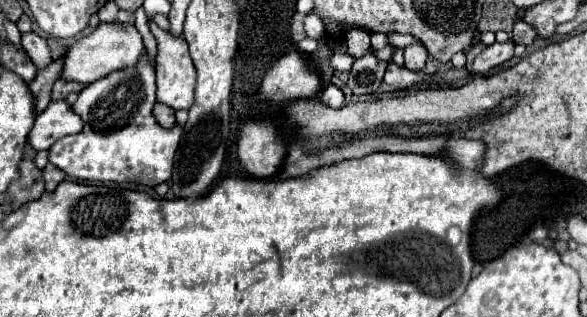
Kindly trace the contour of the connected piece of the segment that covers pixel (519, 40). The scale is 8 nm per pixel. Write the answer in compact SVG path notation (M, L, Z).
M519 20L515 26L513 26L513 32L511 32L511 40L515 44L523 44L523 46L529 46L533 40L537 38L537 34L533 32L533 28L529 24L525 24L523 20Z

